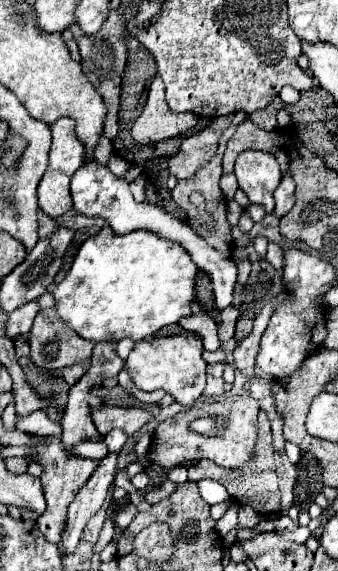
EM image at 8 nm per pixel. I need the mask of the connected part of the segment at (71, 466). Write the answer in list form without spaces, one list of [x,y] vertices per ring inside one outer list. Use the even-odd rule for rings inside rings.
[[[54,436],[42,438],[42,440],[46,440],[46,444],[28,446],[28,450],[36,454],[36,462],[42,464],[42,468],[44,468],[42,488],[44,488],[48,506],[46,506],[46,512],[38,518],[38,528],[42,530],[42,534],[46,536],[48,542],[52,542],[60,548],[60,532],[64,532],[64,520],[68,520],[68,504],[72,502],[72,496],[76,496],[76,492],[88,482],[88,478],[96,470],[98,462],[90,460],[90,458],[74,458],[68,450],[62,448],[62,442]]]

